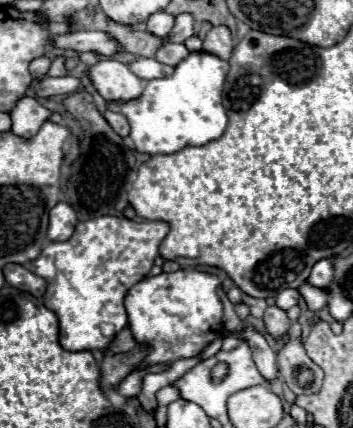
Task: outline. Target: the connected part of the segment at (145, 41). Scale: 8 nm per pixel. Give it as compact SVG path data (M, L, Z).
M107 20L107 34L113 36L113 40L117 40L123 46L123 50L135 56L153 56L157 48L163 44L159 36L153 36L147 30L145 32L133 30L131 26L117 24L115 20Z

